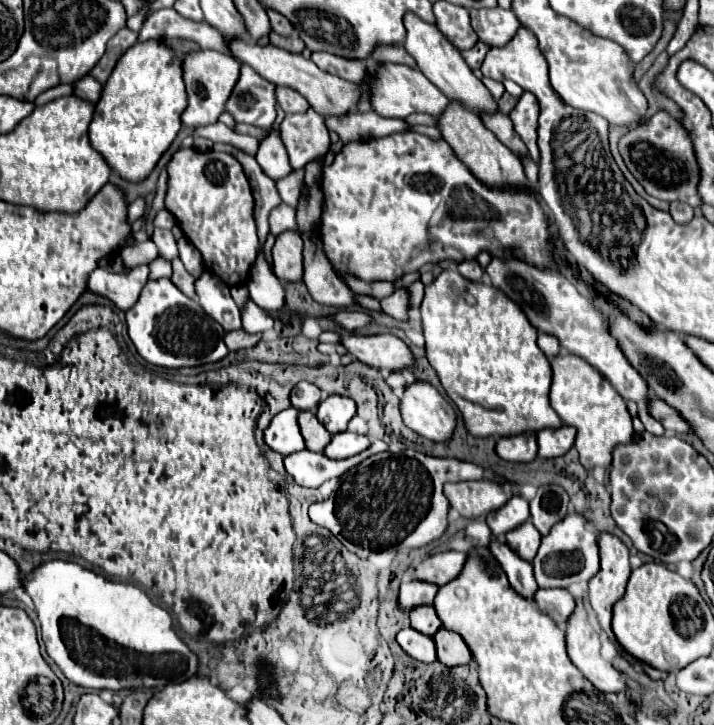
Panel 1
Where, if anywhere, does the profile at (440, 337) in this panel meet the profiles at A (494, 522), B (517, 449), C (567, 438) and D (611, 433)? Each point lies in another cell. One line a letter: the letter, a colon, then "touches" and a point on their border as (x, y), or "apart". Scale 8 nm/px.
A: apart
B: touches (517, 434)
C: touches (549, 427)
D: touches (549, 392)

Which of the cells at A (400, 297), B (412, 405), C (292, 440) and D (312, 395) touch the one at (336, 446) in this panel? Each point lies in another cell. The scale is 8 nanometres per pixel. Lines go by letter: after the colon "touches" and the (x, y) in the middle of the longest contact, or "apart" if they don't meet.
A: apart
B: apart
C: apart
D: apart

